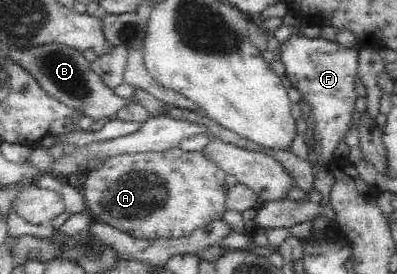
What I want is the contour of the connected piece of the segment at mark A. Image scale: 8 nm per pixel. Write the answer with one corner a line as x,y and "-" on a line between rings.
180,147
160,152
123,154
105,158
102,166
83,176
81,192
86,209
96,221
139,239
158,240
188,236
196,228
223,218
225,207
224,171
204,157
202,151
182,151

